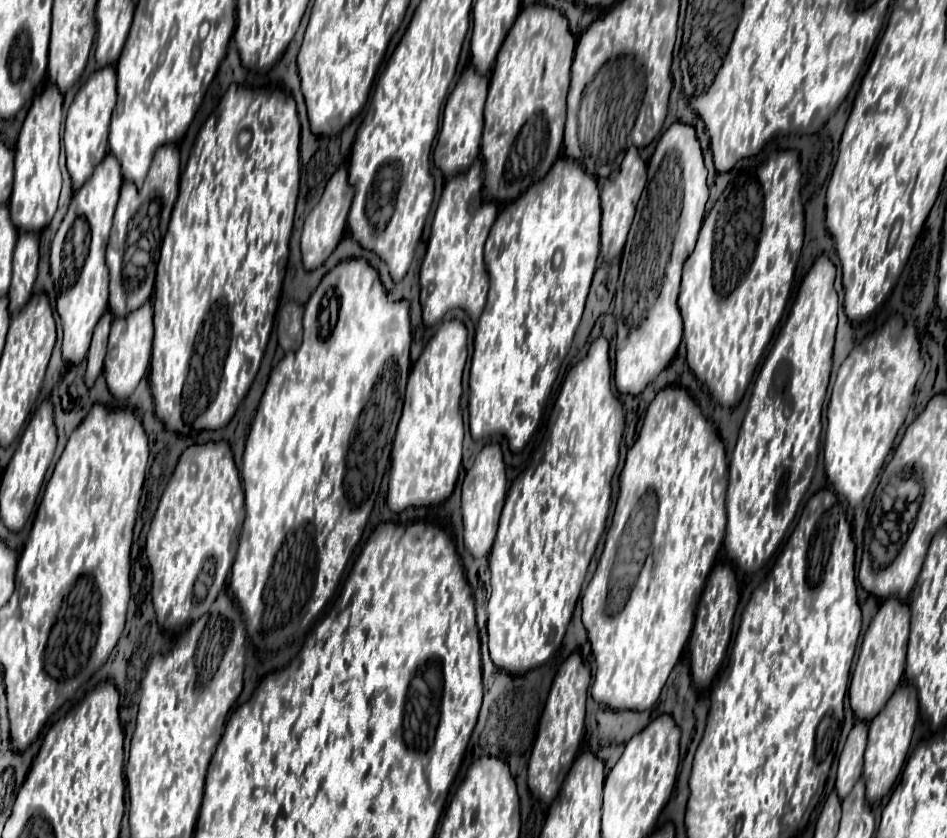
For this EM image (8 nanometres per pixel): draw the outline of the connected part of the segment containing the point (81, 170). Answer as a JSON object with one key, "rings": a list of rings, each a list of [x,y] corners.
{"rings":[[[105,67],[99,69],[89,77],[89,81],[79,89],[67,121],[65,121],[65,133],[63,133],[63,143],[65,143],[65,155],[67,155],[67,169],[73,181],[73,191],[79,191],[93,175],[95,167],[103,161],[107,155],[107,131],[109,131],[109,121],[111,113],[115,107],[117,91],[115,91],[115,69]]]}

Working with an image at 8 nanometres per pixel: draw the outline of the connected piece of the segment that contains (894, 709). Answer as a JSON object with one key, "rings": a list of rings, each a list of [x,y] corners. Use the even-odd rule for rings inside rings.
{"rings":[[[903,683],[893,693],[885,709],[869,723],[869,743],[865,751],[865,769],[863,769],[869,803],[881,801],[893,789],[899,773],[903,771],[909,745],[911,745],[911,737],[913,737],[913,729],[915,729],[915,721],[917,721],[917,713],[919,713],[917,689],[913,685]]]}

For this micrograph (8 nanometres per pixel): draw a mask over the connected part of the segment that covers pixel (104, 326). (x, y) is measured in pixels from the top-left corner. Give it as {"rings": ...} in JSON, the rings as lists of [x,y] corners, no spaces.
{"rings":[[[107,311],[101,317],[99,325],[95,327],[91,349],[89,349],[89,357],[87,357],[87,373],[85,373],[87,387],[93,387],[95,381],[97,381],[97,377],[103,373],[103,359],[105,359],[105,351],[107,351],[107,337],[109,337],[111,321],[113,321],[113,317]]]}

